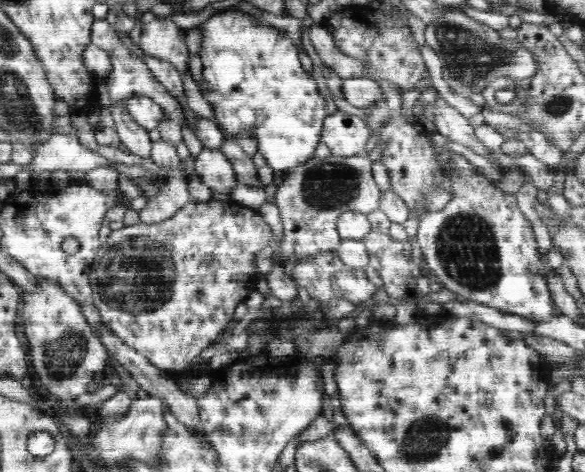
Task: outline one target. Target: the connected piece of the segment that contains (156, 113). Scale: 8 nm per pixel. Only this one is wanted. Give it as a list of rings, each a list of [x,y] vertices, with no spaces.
[[[131,94],[125,98],[122,109],[128,113],[128,116],[137,125],[147,131],[157,129],[161,118],[165,118],[166,121],[173,120],[169,119],[169,116],[163,112],[163,108],[150,97],[141,94]]]

